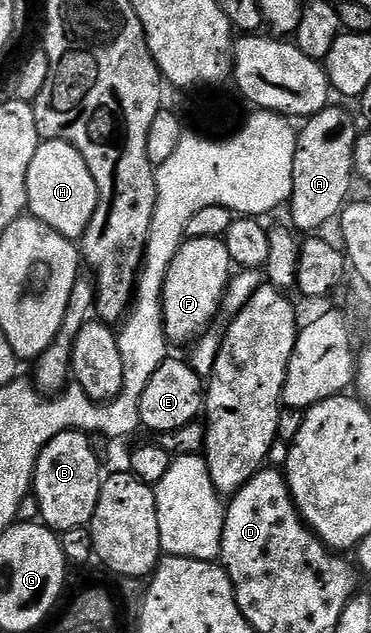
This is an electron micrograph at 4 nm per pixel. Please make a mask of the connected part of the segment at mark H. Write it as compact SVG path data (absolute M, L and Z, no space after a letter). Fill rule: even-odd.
M41 141L34 160L30 160L26 192L31 217L73 240L83 238L94 208L98 208L98 184L94 184L94 176L90 176L90 168L86 168L86 160L82 160L78 148L65 142Z

